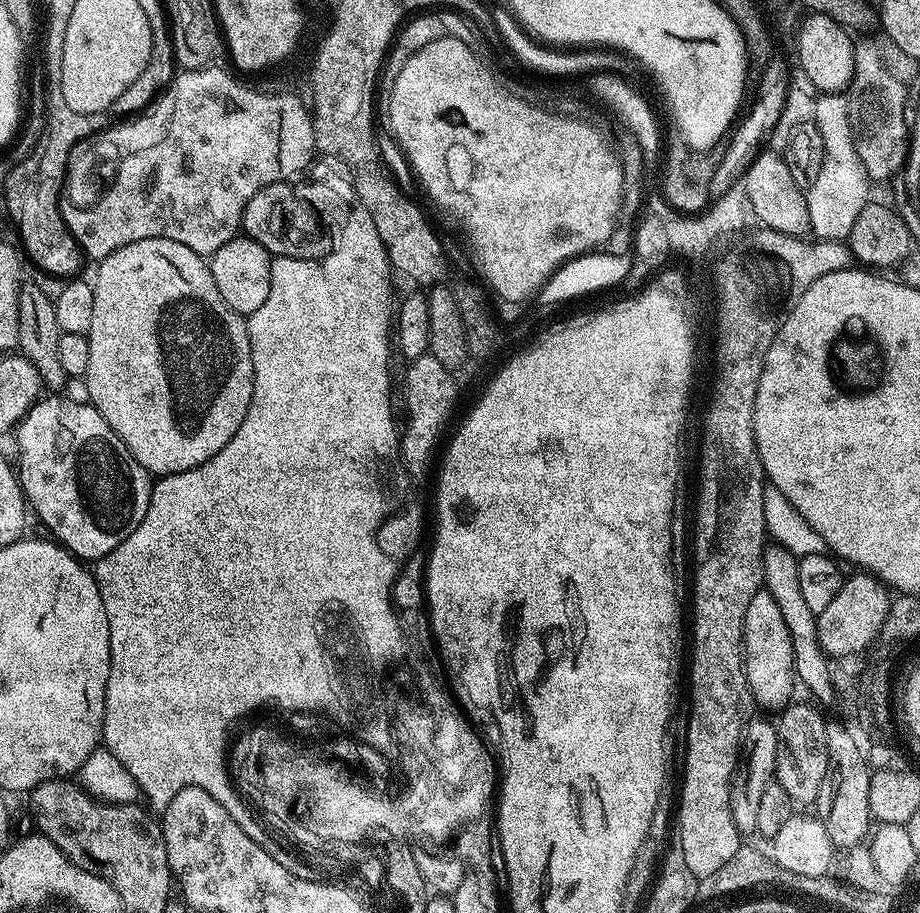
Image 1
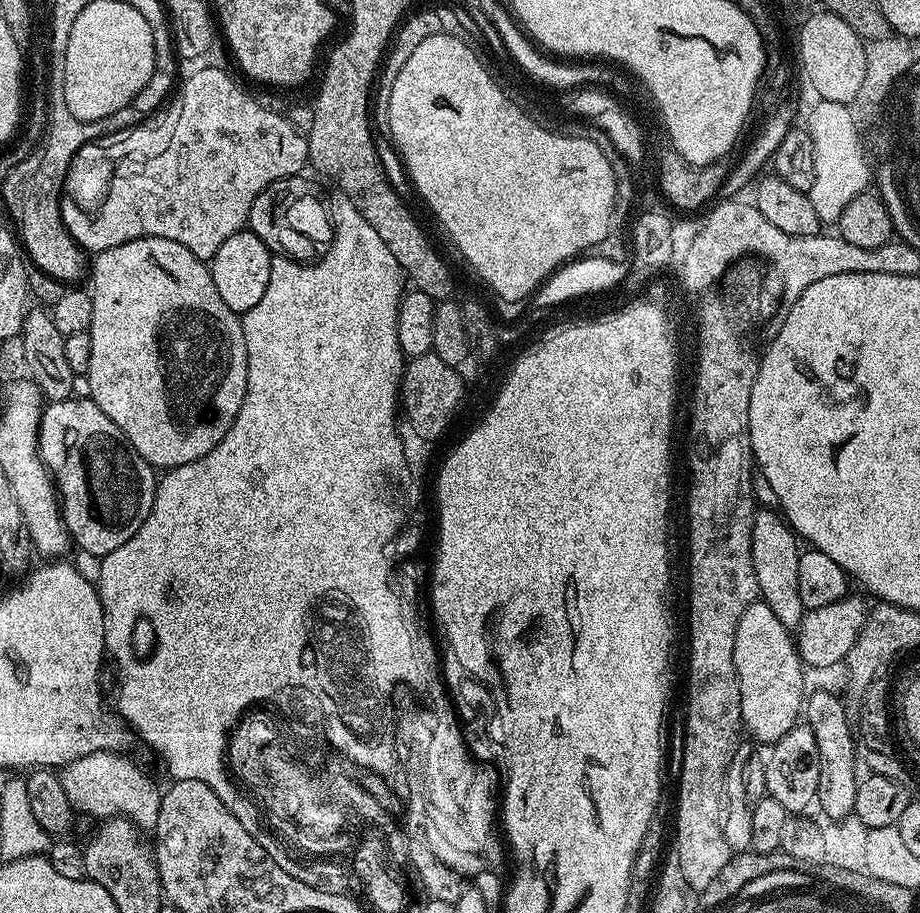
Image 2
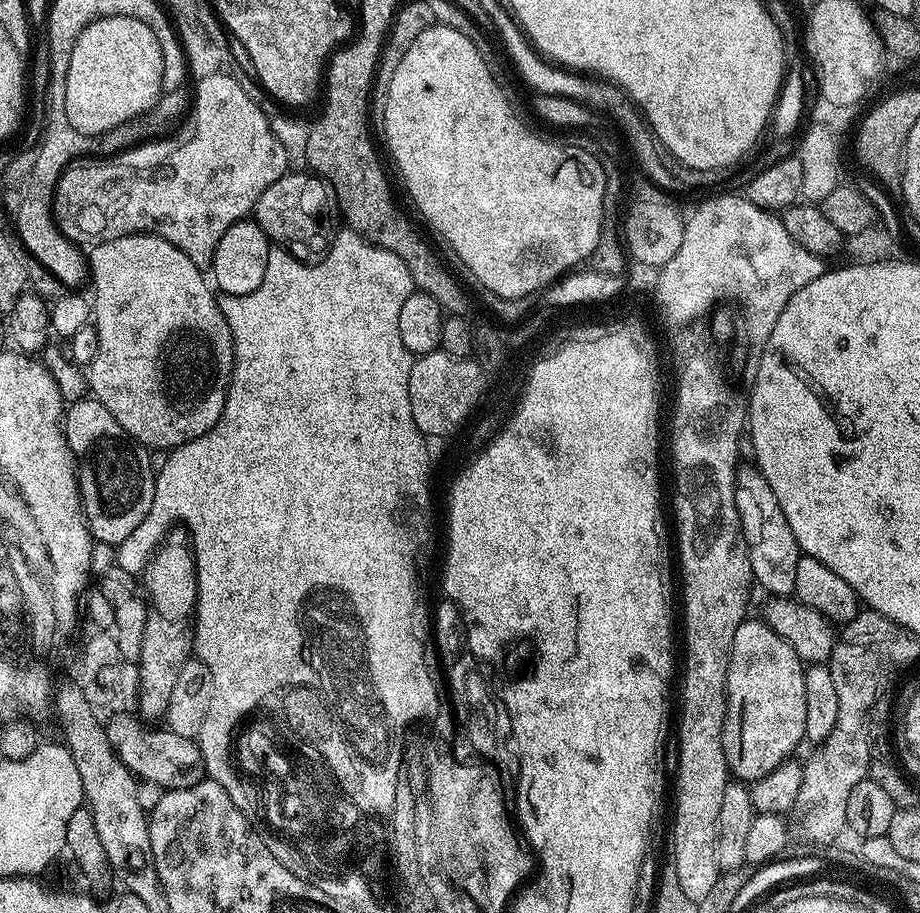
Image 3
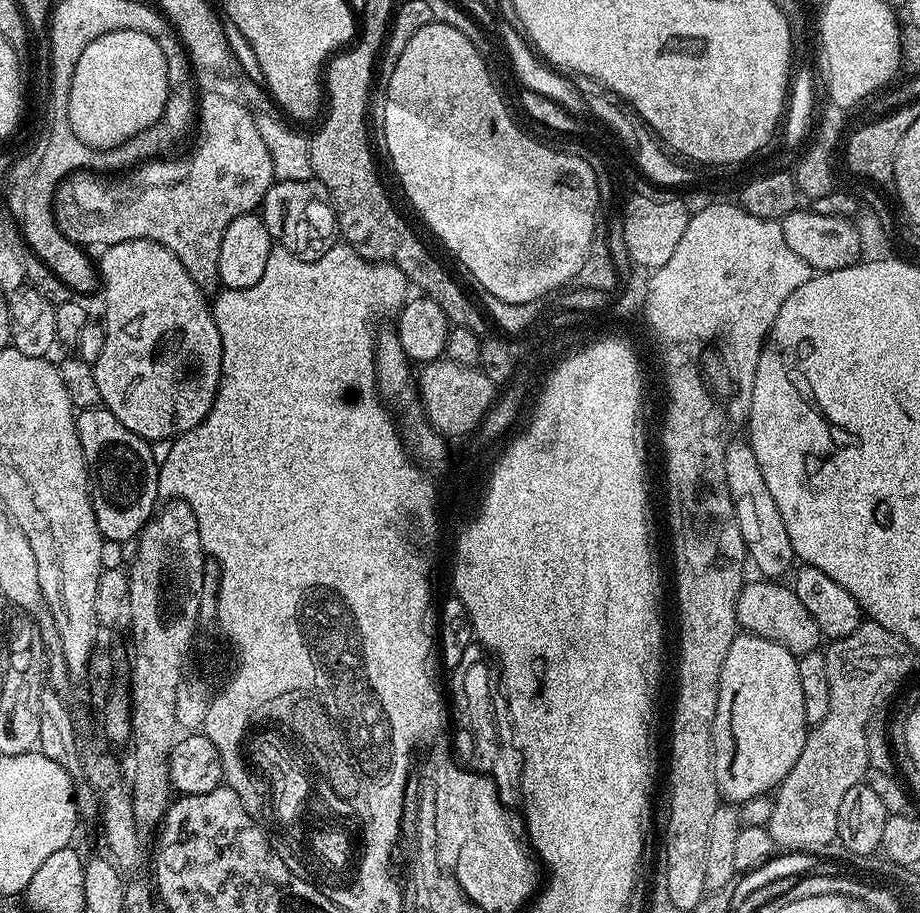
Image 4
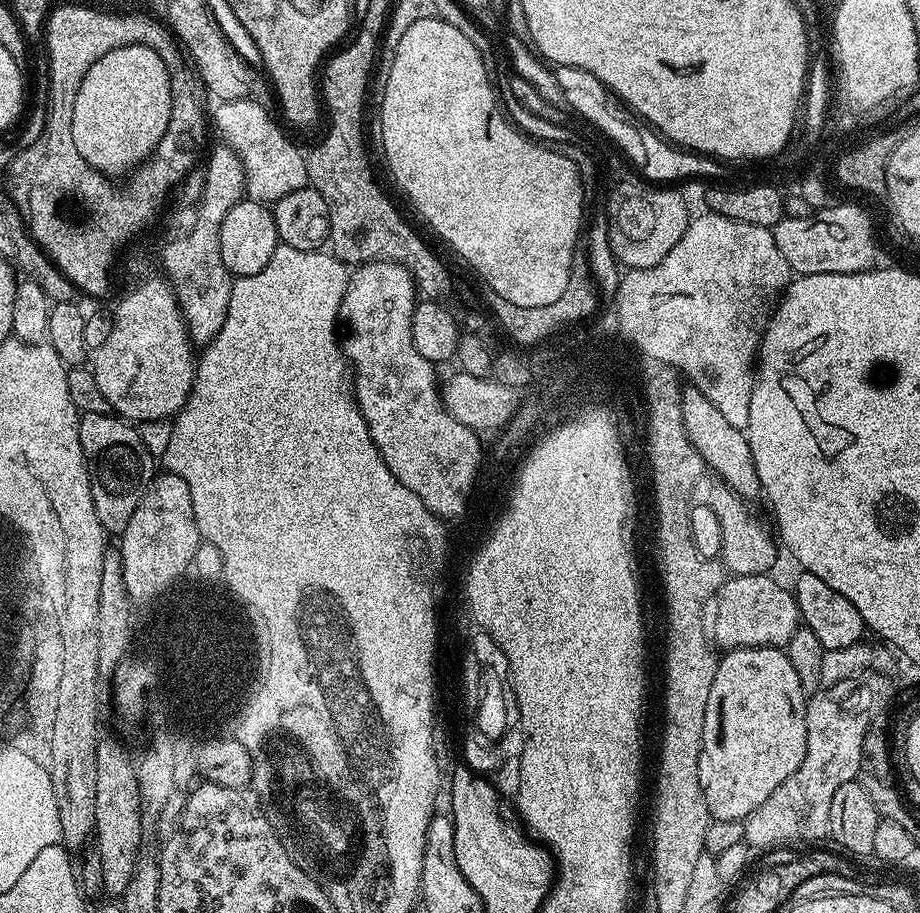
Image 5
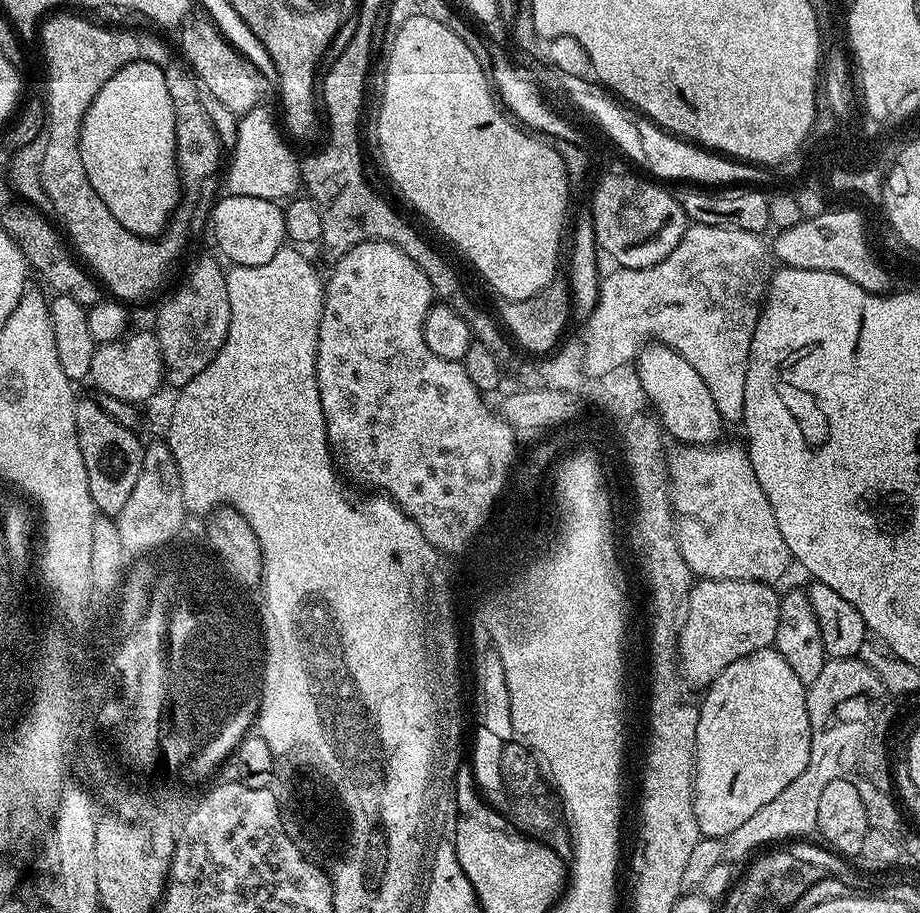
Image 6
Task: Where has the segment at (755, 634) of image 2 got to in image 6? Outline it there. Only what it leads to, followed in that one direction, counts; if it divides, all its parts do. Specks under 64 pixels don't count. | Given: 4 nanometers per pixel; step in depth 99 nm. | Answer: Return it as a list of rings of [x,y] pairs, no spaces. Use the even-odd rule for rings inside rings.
[[[771,647],[759,648],[757,652],[738,658],[738,662],[730,662],[730,666],[708,685],[703,696],[704,700],[699,701],[696,774],[692,781],[694,818],[698,818],[701,837],[727,838],[752,814],[758,814],[758,810],[778,798],[778,794],[806,770],[812,749],[808,694],[798,674],[790,670],[786,658]]]

